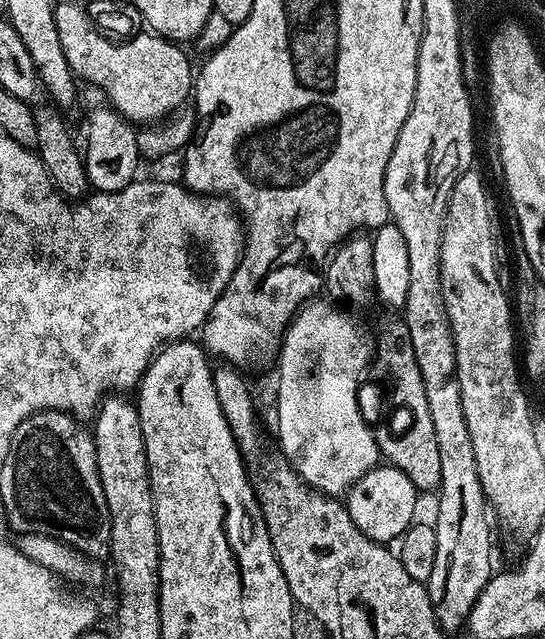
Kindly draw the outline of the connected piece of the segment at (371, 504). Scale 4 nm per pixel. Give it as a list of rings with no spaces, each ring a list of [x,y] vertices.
[[[377,465],[348,488],[346,506],[350,513],[350,521],[354,521],[354,525],[358,525],[362,533],[366,533],[366,537],[370,537],[376,543],[388,545],[399,540],[417,518],[416,498],[416,486],[412,484],[410,477],[406,477],[406,473],[402,473],[402,469],[391,465]]]

